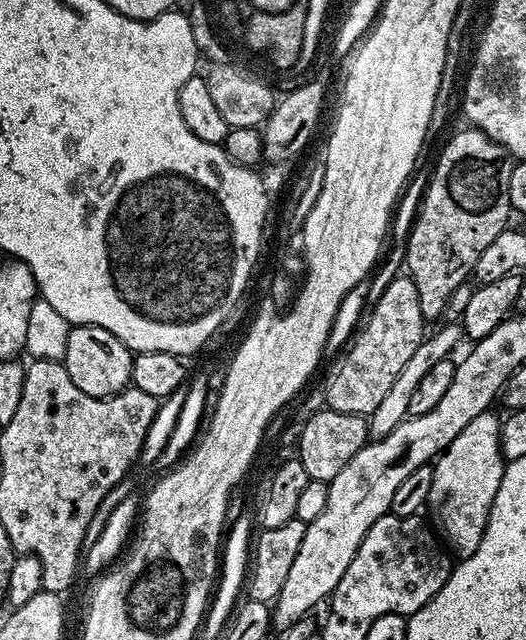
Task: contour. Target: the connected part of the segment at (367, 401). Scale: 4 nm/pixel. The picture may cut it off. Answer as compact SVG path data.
M409 276L402 277L393 279L380 292L363 331L352 340L351 347L348 348L347 355L340 360L339 366L332 368L331 379L323 390L324 396L327 397L326 409L369 416L377 408L377 404L381 404L389 388L393 388L393 380L397 380L397 375L400 374L401 368L405 368L409 356L413 356L413 352L417 352L417 348L423 343L425 319L421 312L421 300L417 300L417 284L413 284Z

